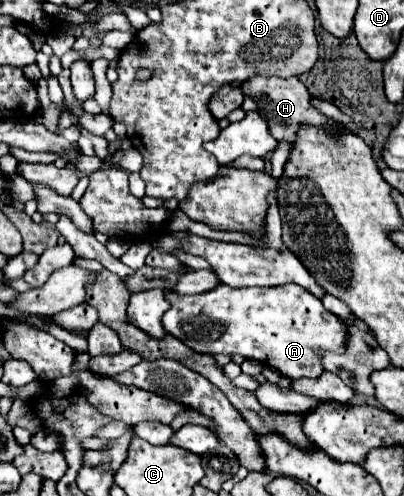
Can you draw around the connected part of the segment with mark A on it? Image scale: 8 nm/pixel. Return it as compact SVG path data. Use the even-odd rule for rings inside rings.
M220 283L212 291L206 291L200 295L178 295L178 293L166 291L166 299L170 301L172 307L164 313L162 325L170 335L190 345L190 349L198 353L212 353L212 355L240 353L246 359L254 359L266 367L274 367L276 371L280 371L284 377L290 377L290 379L320 377L324 373L322 353L342 351L348 341L346 323L340 317L326 311L320 299L316 299L312 293L308 293L306 289L294 283L280 285L280 287L244 287L244 289L232 289Z

